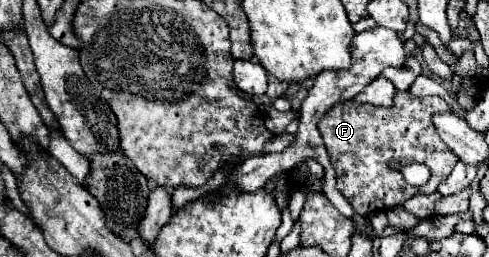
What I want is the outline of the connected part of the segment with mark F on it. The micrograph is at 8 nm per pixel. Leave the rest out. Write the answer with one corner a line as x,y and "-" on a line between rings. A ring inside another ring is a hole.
396,91
392,107
358,105
344,101
334,105
320,119
318,131
336,169
336,187
352,203
356,213
370,216
384,207
392,209
402,205
414,193
434,193
440,181
450,175
458,155
448,151
446,143
440,139
440,135
436,135
436,127
432,123
434,113
444,111
450,111
450,107
442,97
414,97
410,91
-
392,161
400,165
424,163
432,171
432,177
426,185
412,187
410,183
406,183
400,169
390,167

